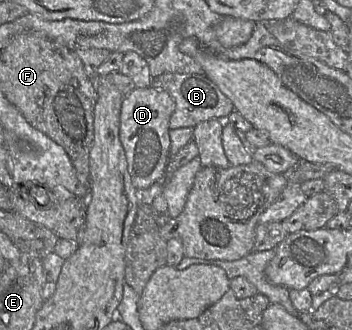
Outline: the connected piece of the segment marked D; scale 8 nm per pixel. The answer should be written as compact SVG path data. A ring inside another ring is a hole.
M153 86L133 89L123 97L120 110L119 139L125 151L127 169L133 186L138 190L162 182L170 158L169 121L175 101L164 89Z

